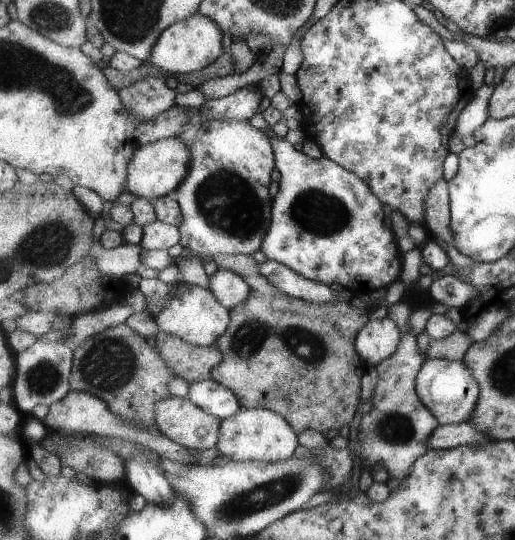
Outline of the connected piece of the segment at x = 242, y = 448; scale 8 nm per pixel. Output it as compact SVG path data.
M241 409L223 420L217 446L229 461L279 462L295 455L299 444L297 431L283 415L269 409Z

